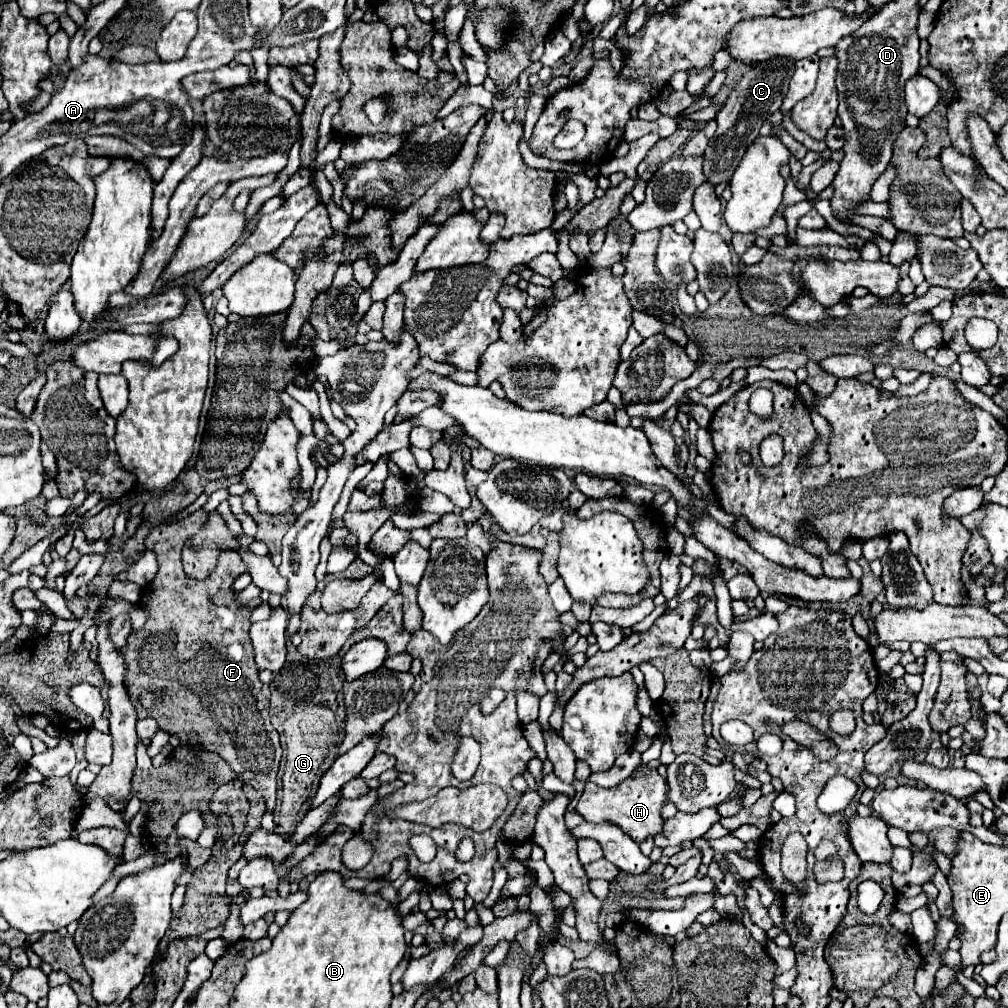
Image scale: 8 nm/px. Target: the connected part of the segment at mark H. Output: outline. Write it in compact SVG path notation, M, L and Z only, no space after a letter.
M640 766L630 778L626 778L616 788L600 788L592 782L586 782L576 810L584 816L586 822L594 822L594 824L614 822L614 824L618 824L636 844L640 844L646 838L660 834L660 830L664 826L662 806L664 806L666 794L668 794L666 778L662 778L654 768Z

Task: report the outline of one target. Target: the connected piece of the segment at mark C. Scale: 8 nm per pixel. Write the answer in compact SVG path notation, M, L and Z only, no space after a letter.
M772 58L772 60L756 64L750 72L746 72L742 76L740 84L730 94L726 106L716 116L718 130L710 138L708 148L704 152L704 176L708 178L706 180L708 184L718 186L718 184L728 182L732 178L732 174L734 174L738 162L742 160L746 148L758 136L762 122L766 118L770 118L782 106L792 70L794 70L794 60L792 58Z

